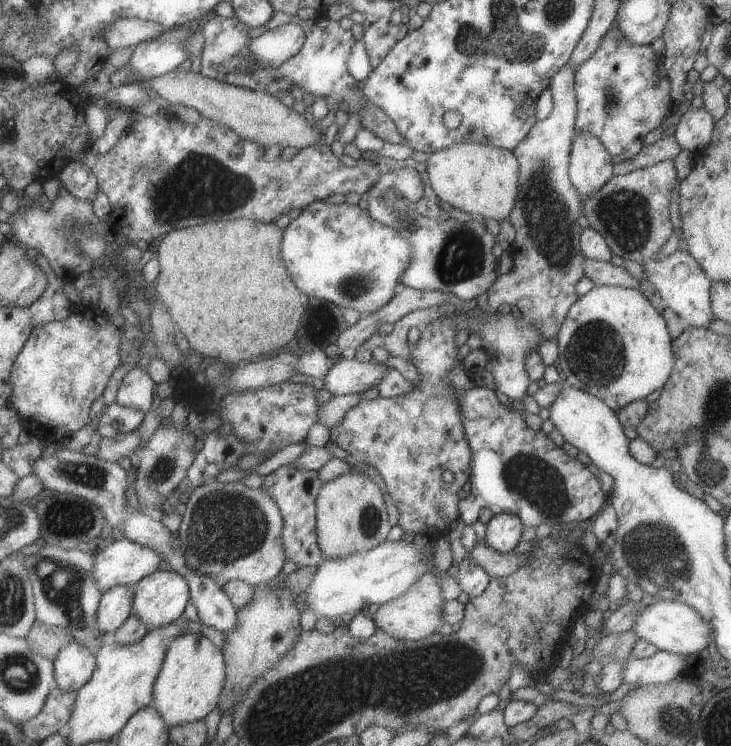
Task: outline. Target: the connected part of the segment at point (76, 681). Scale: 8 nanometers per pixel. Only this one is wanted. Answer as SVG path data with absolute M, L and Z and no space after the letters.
M75 641L60 651L55 664L58 686L62 688L62 690L66 690L66 692L79 691L94 678L94 674L96 674L96 670L98 670L98 655L94 656L90 648Z

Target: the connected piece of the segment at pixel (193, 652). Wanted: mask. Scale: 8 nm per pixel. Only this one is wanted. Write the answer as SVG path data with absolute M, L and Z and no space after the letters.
M190 633L180 636L172 642L164 670L156 684L154 706L166 718L170 730L178 724L198 722L208 718L222 700L226 689L229 671L225 650L220 649L208 636L202 633Z

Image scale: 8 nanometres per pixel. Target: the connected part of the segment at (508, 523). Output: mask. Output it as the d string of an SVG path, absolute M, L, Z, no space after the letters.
M516 514L494 515L494 518L485 525L487 528L485 544L498 553L508 553L514 550L522 538L524 524Z

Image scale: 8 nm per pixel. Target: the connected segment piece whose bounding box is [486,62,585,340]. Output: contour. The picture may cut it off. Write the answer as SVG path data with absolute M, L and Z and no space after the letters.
M570 62L564 66L550 80L548 86L552 92L552 112L530 129L513 153L520 167L518 180L518 196L514 202L514 208L510 212L511 220L516 230L516 238L512 248L507 250L513 258L513 268L509 273L500 275L498 280L490 286L486 292L490 310L499 310L500 306L508 303L524 314L528 320L532 320L534 326L540 328L542 336L546 340L556 339L560 326L568 314L568 310L576 300L576 284L584 276L585 254L580 248L580 236L583 228L578 223L578 218L583 215L582 203L578 190L574 188L569 176L570 150L572 150L572 138L576 135L577 121L577 96L575 93L575 71Z

